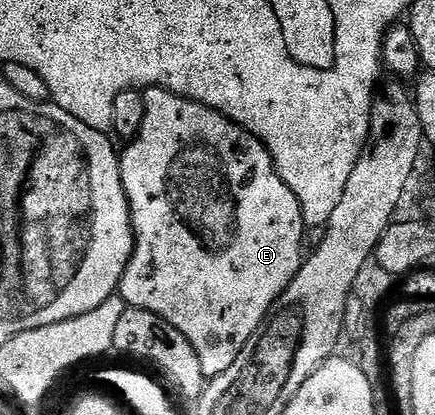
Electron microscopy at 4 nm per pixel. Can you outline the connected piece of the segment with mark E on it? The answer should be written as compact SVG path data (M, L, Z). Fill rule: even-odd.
M149 87L143 92L145 101L145 120L142 121L140 132L136 138L123 148L120 155L120 176L124 192L128 198L129 216L132 221L134 244L132 259L124 270L120 279L118 293L125 304L133 310L152 312L156 316L166 320L184 339L191 341L193 348L198 350L199 363L202 365L203 375L206 379L221 375L226 369L230 369L238 359L239 353L245 348L246 342L253 336L253 333L264 323L271 311L273 304L277 302L280 295L289 287L304 260L302 245L304 243L304 215L301 213L301 205L288 183L282 181L282 177L276 171L274 161L270 153L262 145L258 137L254 137L246 129L239 127L234 121L230 121L220 111L210 109L201 103L195 103L189 99L183 99L180 95L170 93L161 87ZM175 191L191 191L198 195L198 225L204 231L218 229L221 225L231 227L236 232L235 242L223 253L208 251L205 245L196 237L195 233L186 225L185 221L178 215L178 209L172 194Z

